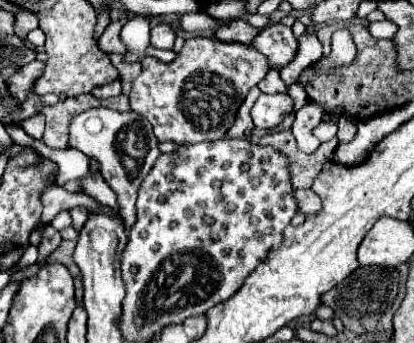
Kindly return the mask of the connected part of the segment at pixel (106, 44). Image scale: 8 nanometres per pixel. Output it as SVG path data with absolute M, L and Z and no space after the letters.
M118 20L114 24L110 24L104 34L98 38L98 44L100 44L100 50L104 54L126 54L126 46L122 44L120 40L120 30L122 26L126 24L126 20Z

